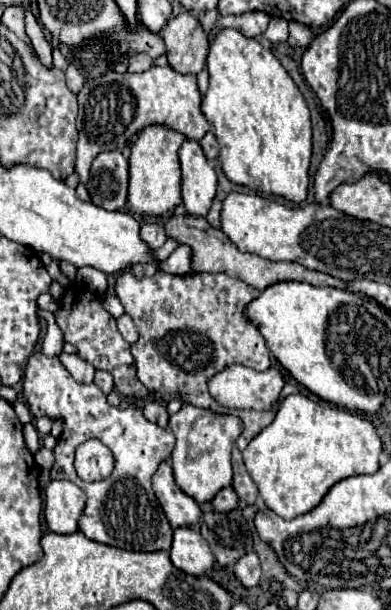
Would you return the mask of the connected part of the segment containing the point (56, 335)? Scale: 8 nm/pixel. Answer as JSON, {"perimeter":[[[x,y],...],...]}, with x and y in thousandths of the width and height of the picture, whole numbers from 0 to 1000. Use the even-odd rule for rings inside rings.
{"perimeter":[[[105,505],[97,508],[97,518],[105,523],[120,525],[120,546],[113,552],[113,562],[107,562],[107,575],[128,585],[148,585],[159,579],[159,544],[153,543],[148,533],[133,513],[115,510]]]}

